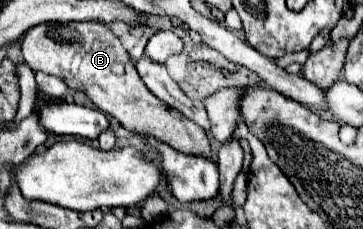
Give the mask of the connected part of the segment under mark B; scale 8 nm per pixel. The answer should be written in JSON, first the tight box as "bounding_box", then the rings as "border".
{"bounding_box":[22,21,212,157],"border":[[[94,21],[40,23],[24,33],[22,53],[24,61],[34,71],[64,79],[70,89],[84,93],[100,111],[118,119],[124,129],[140,135],[154,135],[184,153],[212,157],[206,133],[190,119],[180,117],[176,109],[168,109],[164,101],[144,89],[144,83],[140,81],[140,75],[136,73],[128,51],[122,47],[120,39],[108,29],[108,25]]]}

